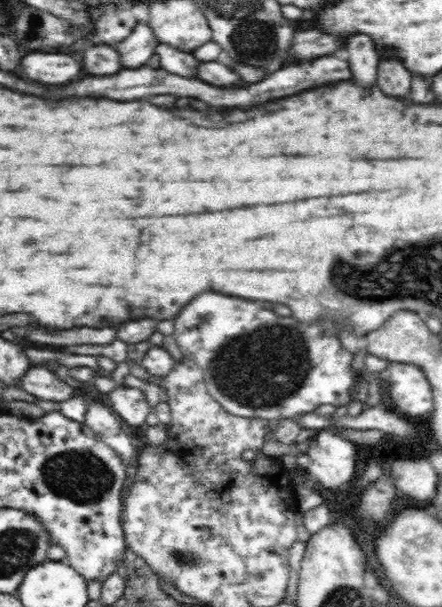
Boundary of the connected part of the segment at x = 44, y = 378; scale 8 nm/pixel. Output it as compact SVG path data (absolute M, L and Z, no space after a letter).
M33 366L19 381L26 393L46 401L62 403L74 396L74 388L66 384L60 376L46 366Z

